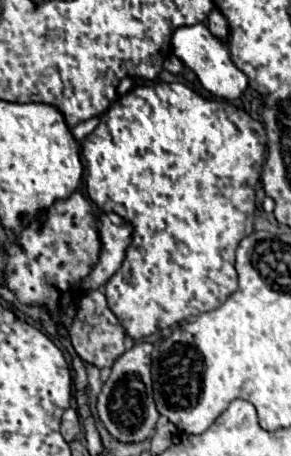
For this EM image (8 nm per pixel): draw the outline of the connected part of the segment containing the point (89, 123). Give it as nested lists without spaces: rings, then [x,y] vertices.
[[[90,118],[90,120],[84,120],[84,122],[80,122],[78,126],[74,126],[74,128],[72,128],[74,140],[76,140],[76,142],[82,142],[82,140],[96,128],[96,124],[98,124],[98,118]]]

